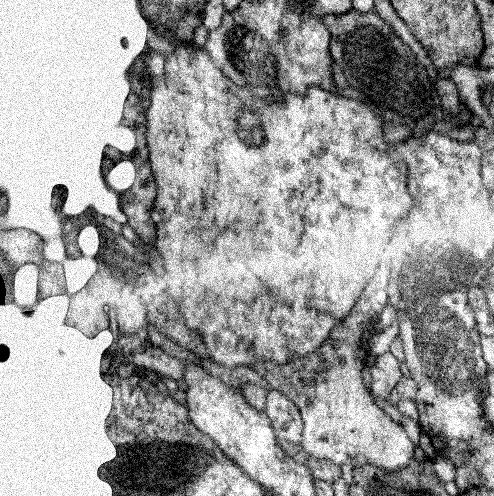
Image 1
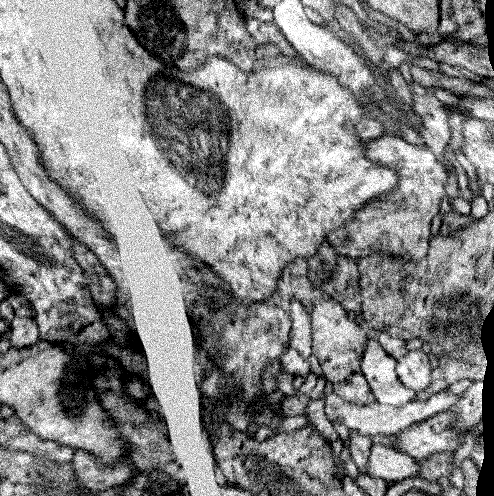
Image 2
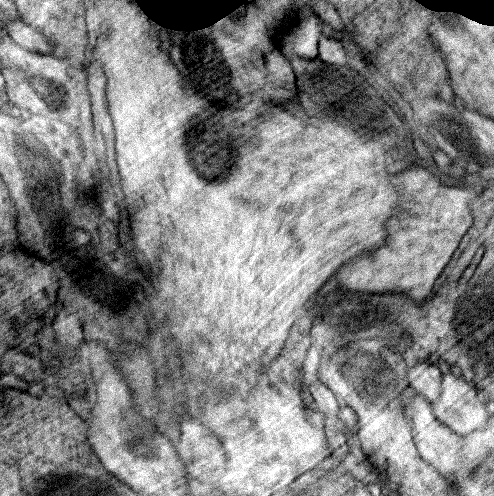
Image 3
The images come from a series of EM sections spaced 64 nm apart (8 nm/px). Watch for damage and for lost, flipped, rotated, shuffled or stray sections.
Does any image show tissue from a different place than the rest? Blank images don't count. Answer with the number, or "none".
none

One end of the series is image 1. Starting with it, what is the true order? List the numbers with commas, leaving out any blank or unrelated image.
1, 3, 2

